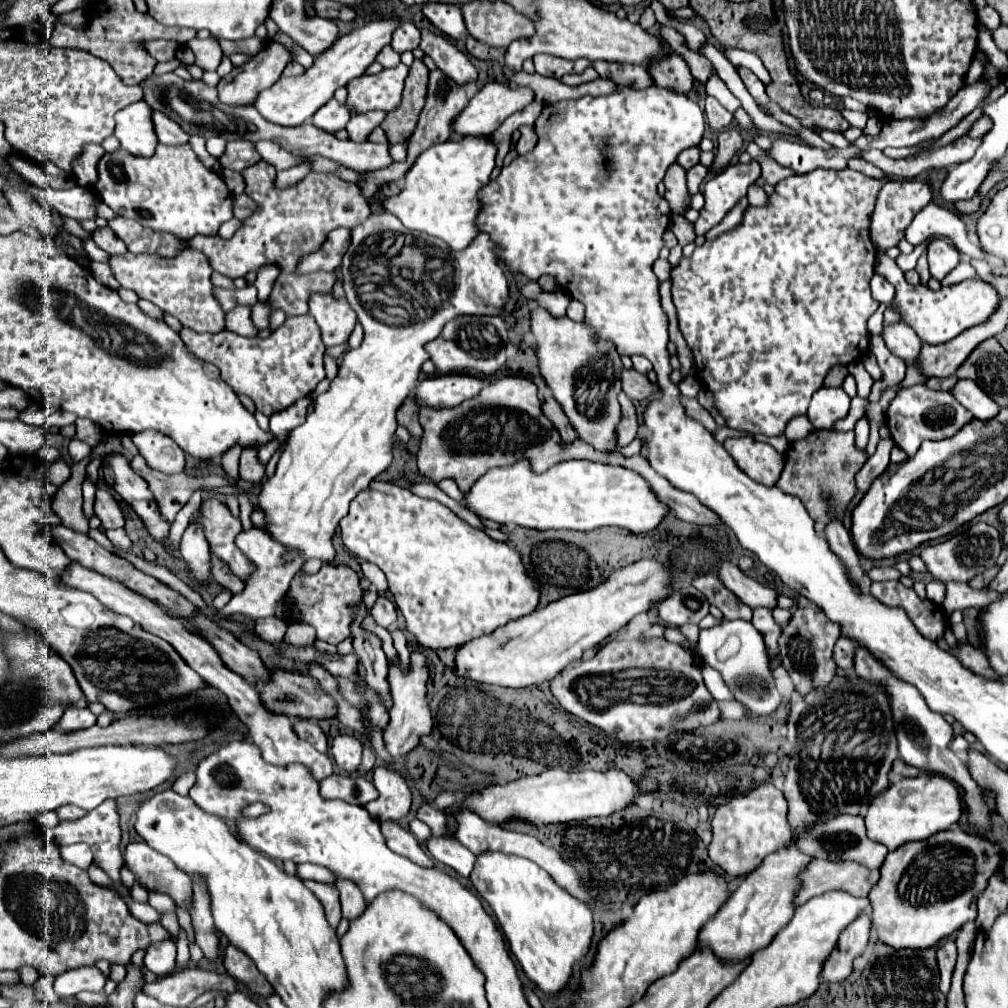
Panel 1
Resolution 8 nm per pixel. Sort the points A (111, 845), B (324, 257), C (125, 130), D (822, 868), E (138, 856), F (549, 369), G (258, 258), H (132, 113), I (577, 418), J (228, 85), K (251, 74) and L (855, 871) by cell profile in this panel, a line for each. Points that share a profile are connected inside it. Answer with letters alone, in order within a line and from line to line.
A
B
C H
D L
E
F I
G
J K

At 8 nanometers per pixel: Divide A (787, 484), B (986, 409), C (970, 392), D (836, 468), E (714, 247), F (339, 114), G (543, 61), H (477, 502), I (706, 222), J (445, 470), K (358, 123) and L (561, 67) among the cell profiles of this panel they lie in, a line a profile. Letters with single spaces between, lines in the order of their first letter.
A D
B C
E
F
G L
H
I
J
K

